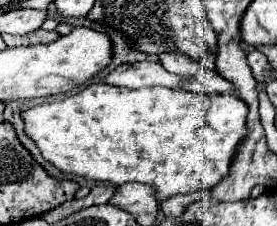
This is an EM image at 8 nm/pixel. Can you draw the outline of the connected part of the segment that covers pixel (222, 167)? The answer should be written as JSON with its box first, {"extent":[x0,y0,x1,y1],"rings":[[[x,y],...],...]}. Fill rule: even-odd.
{"extent":[23,83,249,199],"rings":[[[95,83],[63,101],[31,107],[23,113],[25,131],[37,143],[43,157],[63,173],[81,175],[109,185],[139,181],[157,187],[157,197],[167,199],[177,193],[195,193],[219,185],[231,171],[231,159],[247,135],[249,107],[237,95],[199,95],[183,89],[145,87],[121,89]]]}

